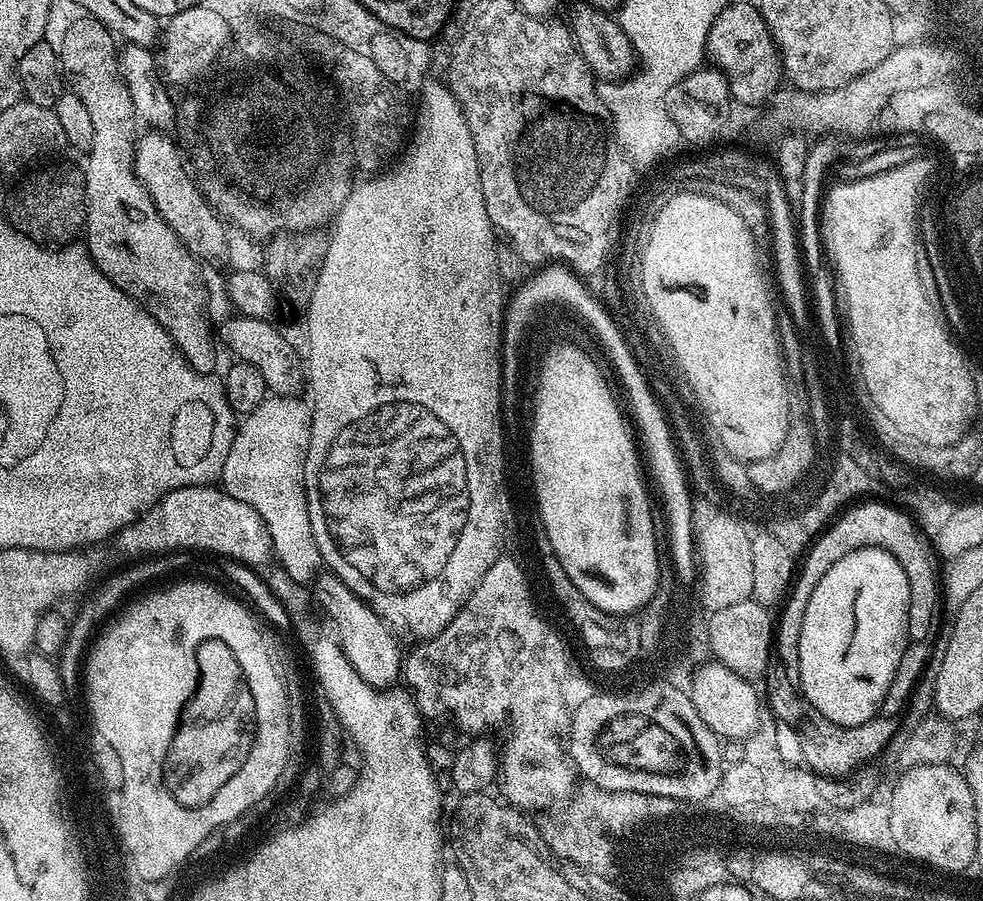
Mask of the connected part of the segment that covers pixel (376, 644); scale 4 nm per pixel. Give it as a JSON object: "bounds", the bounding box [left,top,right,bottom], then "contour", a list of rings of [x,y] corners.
{"bounds":[310,574,402,689],"contour":[[[331,574],[317,576],[310,592],[320,603],[321,610],[336,623],[336,632],[340,635],[338,647],[344,651],[344,659],[350,662],[350,666],[354,666],[354,670],[370,686],[382,689],[393,687],[402,676],[402,651],[396,645],[397,637],[380,615],[366,601],[359,600],[348,589],[346,582]]]}

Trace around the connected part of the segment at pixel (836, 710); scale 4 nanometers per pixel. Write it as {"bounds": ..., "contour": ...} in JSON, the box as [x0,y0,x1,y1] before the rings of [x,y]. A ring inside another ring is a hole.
{"bounds":[798,548,910,727],"contour":[[[859,548],[846,554],[814,586],[814,594],[806,602],[802,634],[798,638],[798,687],[812,707],[830,722],[838,727],[856,727],[881,711],[898,662],[909,643],[909,606],[910,586],[906,574],[896,559],[881,548]]]}

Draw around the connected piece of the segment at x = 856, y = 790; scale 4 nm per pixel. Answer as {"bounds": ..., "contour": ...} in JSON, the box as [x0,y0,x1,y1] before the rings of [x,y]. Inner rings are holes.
{"bounds":[846,712,958,854],"contour":[[[914,712],[906,722],[903,721],[881,755],[879,764],[881,763],[880,766],[884,770],[876,771],[875,765],[870,764],[859,769],[853,778],[846,778],[846,794],[852,810],[852,826],[856,826],[856,848],[862,850],[872,848],[890,854],[896,852],[897,842],[890,827],[894,784],[889,772],[896,776],[919,765],[940,765],[951,761],[950,758],[958,746],[957,725],[948,717],[934,712],[930,714]]]}

